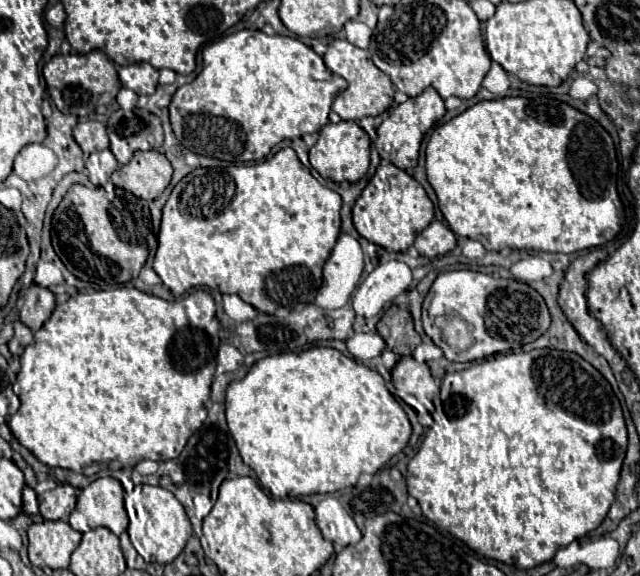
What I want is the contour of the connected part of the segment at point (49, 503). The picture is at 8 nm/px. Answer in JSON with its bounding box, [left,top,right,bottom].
[39,483,77,519]

